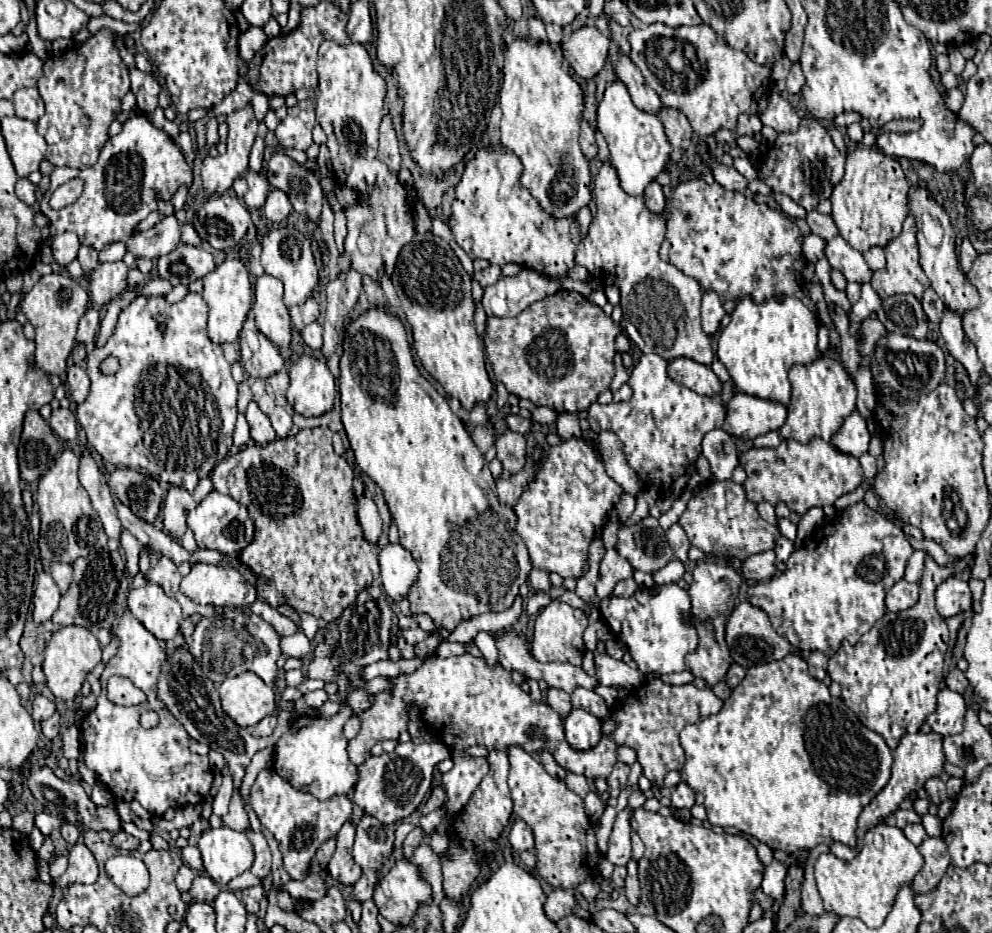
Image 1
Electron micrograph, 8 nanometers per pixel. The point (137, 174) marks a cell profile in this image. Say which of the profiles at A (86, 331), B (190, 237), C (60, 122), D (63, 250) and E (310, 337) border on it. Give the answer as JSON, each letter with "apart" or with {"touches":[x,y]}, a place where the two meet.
{"A":"apart","B":"apart","C":{"touches":[87,165]},"D":{"touches":[70,231]},"E":"apart"}

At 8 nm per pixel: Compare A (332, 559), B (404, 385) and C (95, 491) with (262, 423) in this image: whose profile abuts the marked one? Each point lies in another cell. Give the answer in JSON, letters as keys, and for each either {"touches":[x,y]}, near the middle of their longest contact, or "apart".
{"A":{"touches":[263,443]},"B":"apart","C":"apart"}

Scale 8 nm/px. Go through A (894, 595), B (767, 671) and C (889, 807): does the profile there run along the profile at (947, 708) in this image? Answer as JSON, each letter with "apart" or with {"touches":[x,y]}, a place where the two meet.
{"A":"apart","B":"apart","C":{"touches":[938,733]}}

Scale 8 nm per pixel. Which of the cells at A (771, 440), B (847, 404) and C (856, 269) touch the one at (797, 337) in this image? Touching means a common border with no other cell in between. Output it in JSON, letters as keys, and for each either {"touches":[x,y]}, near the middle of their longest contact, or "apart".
{"A":"apart","B":{"touches":[789,379]},"C":"apart"}

